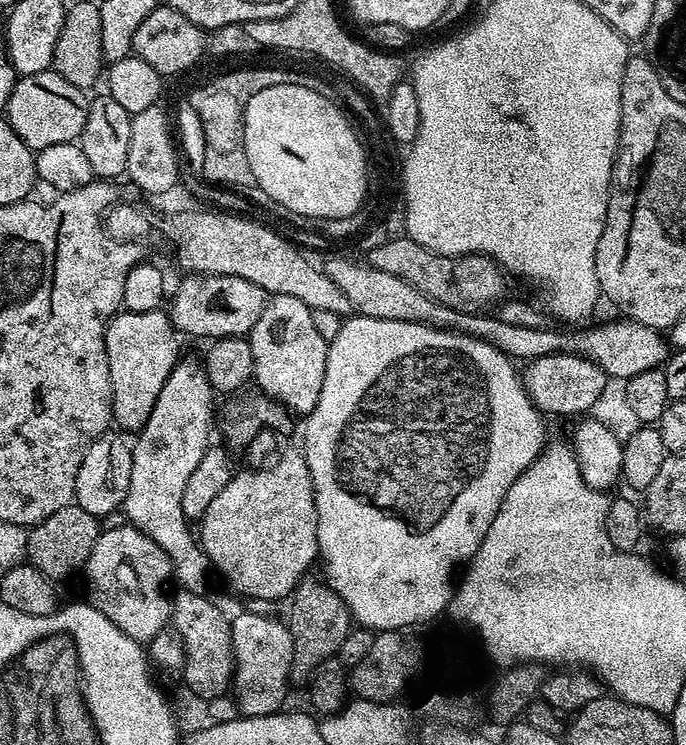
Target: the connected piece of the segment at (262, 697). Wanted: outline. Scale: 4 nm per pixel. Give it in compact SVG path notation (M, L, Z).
M241 610L231 617L232 625L232 657L236 660L236 671L232 674L231 695L236 695L236 704L240 707L238 710L240 716L269 716L275 712L281 711L285 707L284 699L288 696L288 684L290 685L290 673L292 671L292 655L294 654L294 642L292 641L292 631L288 629L287 623L283 619L275 620L272 616L263 616L260 612L247 612Z

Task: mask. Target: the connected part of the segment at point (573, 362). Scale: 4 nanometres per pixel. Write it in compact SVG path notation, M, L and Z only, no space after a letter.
M565 352L546 354L542 358L534 358L531 362L525 363L522 379L532 405L549 417L552 415L580 418L591 413L588 411L603 398L604 391L607 390L608 384L610 385L609 376L593 360Z

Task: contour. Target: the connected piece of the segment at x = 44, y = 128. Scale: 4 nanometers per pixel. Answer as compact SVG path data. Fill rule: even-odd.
M51 70L20 76L8 99L8 125L33 150L79 141L82 126L86 126L90 103L89 97L84 96L87 96L85 89L66 82L66 78Z

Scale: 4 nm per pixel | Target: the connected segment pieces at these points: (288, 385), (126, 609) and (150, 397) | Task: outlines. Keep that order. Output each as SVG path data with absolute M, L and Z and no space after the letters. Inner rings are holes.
M273 296L269 299L267 306L262 310L262 318L258 318L258 322L252 327L250 333L252 349L254 350L254 377L255 387L260 387L265 397L283 404L289 413L301 412L307 414L314 410L314 406L318 406L318 394L322 394L322 378L326 378L326 358L328 357L329 341L322 338L322 334L318 334L318 329L314 327L314 318L312 317L312 309L306 306L306 302L298 302L298 298L286 298L285 296Z
M105 527L96 539L82 569L86 576L87 601L94 605L122 634L147 642L169 627L172 619L172 596L168 583L173 583L170 558L156 542L136 528Z
M167 311L126 312L113 316L106 330L106 354L110 362L110 386L112 387L112 419L120 430L139 430L150 418L158 393L166 386L170 370L181 359L180 340L172 317Z

